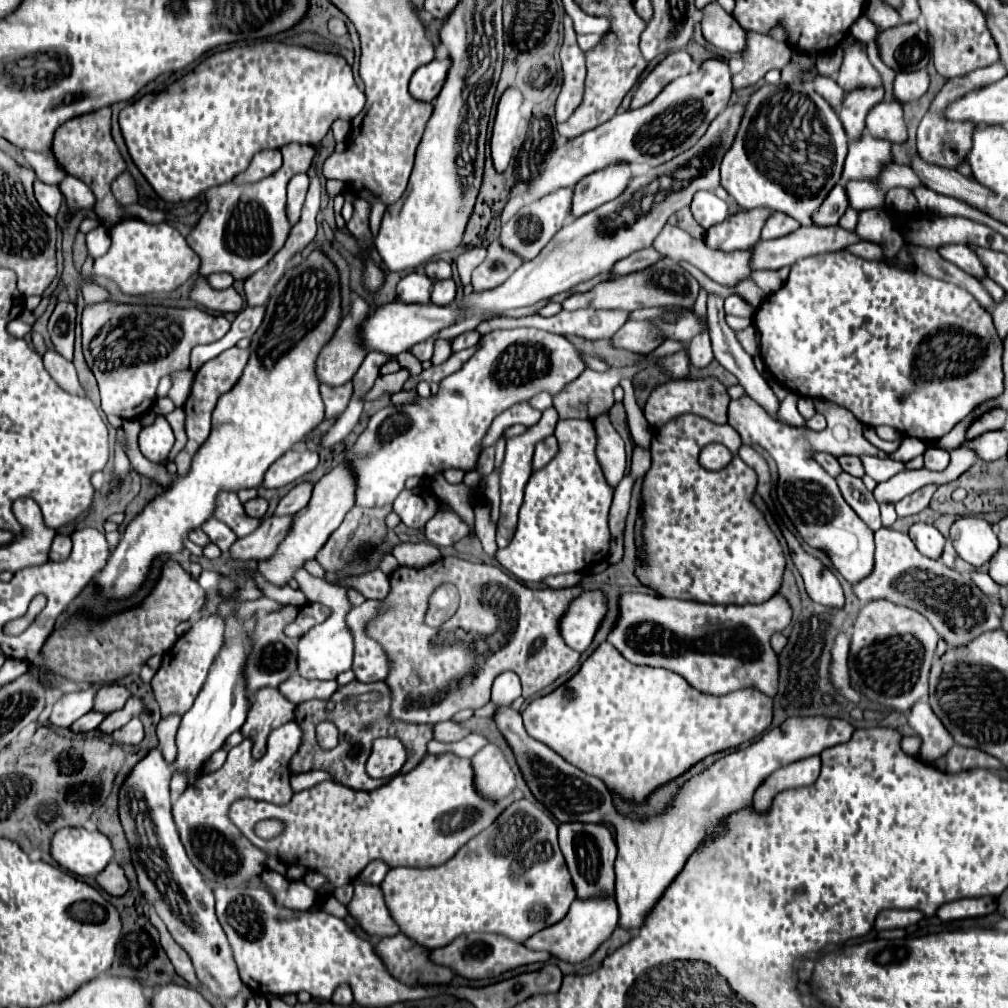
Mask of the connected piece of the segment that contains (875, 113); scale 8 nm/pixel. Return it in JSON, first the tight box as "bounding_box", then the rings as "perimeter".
{"bounding_box":[865,101,907,143],"perimeter":[[[897,101],[877,103],[865,119],[865,129],[875,137],[885,137],[891,143],[903,143],[907,139],[907,129],[903,121],[903,109]]]}

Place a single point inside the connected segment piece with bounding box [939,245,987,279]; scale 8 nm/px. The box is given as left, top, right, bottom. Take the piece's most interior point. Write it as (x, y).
(963, 256)

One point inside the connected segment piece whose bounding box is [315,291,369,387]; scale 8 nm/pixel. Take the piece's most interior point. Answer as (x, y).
(341, 357)

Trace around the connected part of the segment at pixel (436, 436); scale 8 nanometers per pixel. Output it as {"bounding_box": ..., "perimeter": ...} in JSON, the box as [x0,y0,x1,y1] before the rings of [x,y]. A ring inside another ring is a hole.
{"bounding_box":[345,327,587,507],"perimeter":[[[521,327],[521,329],[505,329],[505,331],[491,331],[491,333],[483,335],[483,337],[481,337],[481,349],[479,349],[459,371],[455,371],[453,375],[445,377],[445,379],[439,383],[439,393],[437,393],[437,395],[431,395],[429,399],[421,399],[421,397],[419,397],[419,401],[413,403],[413,405],[403,405],[403,407],[389,405],[389,407],[377,411],[377,413],[369,419],[367,429],[359,435],[359,439],[355,441],[355,445],[345,453],[345,461],[347,461],[349,469],[351,469],[353,475],[355,475],[355,505],[359,505],[359,507],[383,507],[385,503],[391,505],[391,503],[397,499],[397,495],[405,489],[405,481],[407,481],[409,477],[429,478],[435,475],[437,471],[443,471],[443,469],[449,469],[449,467],[463,469],[463,471],[475,469],[477,457],[479,457],[481,439],[483,439],[483,435],[487,433],[491,421],[493,421],[499,413],[503,413],[505,409],[509,409],[509,407],[515,405],[515,403],[529,401],[533,395],[537,395],[537,393],[541,393],[541,391],[547,391],[551,397],[555,397],[555,395],[561,393],[573,379],[577,379],[585,369],[587,369],[587,363],[585,363],[585,359],[581,357],[581,351],[579,351],[567,337],[563,337],[563,335],[555,335],[555,333],[541,331],[541,329],[527,329],[527,327]]]}

